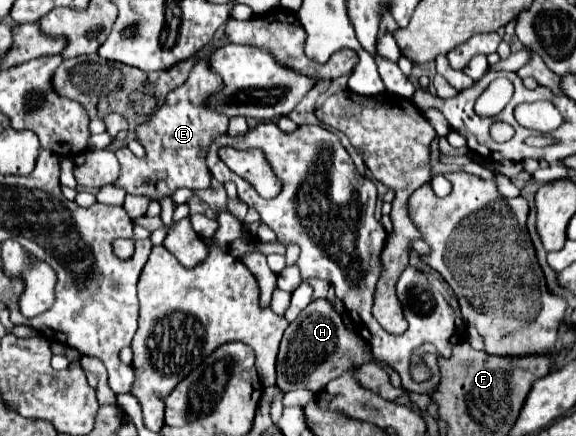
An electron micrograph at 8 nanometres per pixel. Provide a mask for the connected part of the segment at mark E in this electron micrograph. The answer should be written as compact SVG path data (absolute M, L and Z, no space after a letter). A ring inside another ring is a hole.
M209 55L199 57L189 73L187 83L171 91L153 119L137 129L137 139L145 147L147 155L139 159L127 147L115 151L121 163L121 175L113 181L113 185L121 187L127 195L143 195L151 201L161 201L179 187L207 189L211 183L211 173L205 165L207 147L217 135L225 133L229 125L227 115L221 115L209 107L209 99L217 95L219 89L221 77L209 67Z

